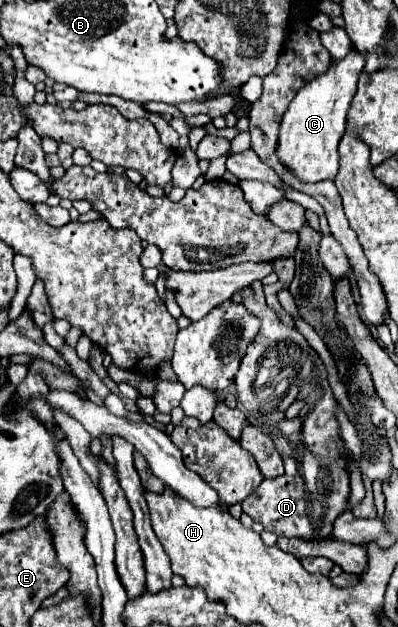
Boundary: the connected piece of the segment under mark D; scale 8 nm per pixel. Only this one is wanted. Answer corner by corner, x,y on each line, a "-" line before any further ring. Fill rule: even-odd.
256,281
251,286
256,295
246,299
244,305
254,315
262,317
262,329
242,359
234,383
240,409
248,423
272,437
280,457
284,459
286,471
276,479
264,479
258,489
246,497
242,509
254,521
262,523
266,531
276,535
306,539
330,537
330,523
346,511
350,485
346,461
342,457
344,443
334,417
336,403
326,379
326,369
318,353
308,345
298,329
282,325
278,315
266,305
262,283
-
312,459
316,465
310,465
-
306,469
316,469
310,477
314,479
314,485
306,483

